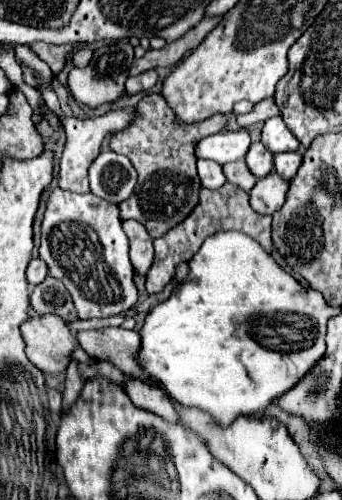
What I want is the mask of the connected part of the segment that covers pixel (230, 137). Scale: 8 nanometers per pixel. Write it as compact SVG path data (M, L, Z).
M245 129L239 131L221 131L209 135L197 143L197 157L217 161L219 165L231 163L235 159L243 159L249 151L249 133Z

